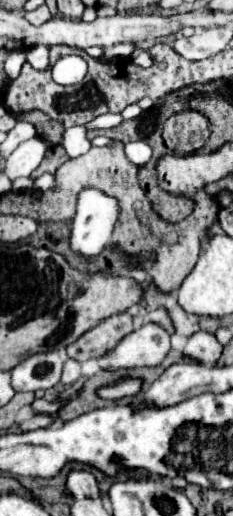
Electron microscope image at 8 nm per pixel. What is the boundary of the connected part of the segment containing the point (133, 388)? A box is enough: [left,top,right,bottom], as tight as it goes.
[96,376,144,402]

